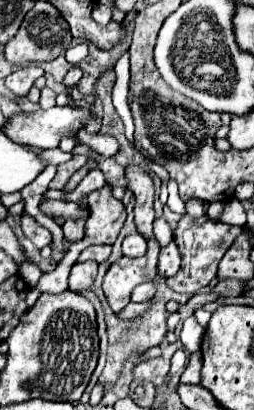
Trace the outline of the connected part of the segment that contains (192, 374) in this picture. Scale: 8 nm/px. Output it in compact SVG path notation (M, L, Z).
M194 352L180 376L180 382L184 384L200 384L200 368L202 368L202 356L200 352Z

